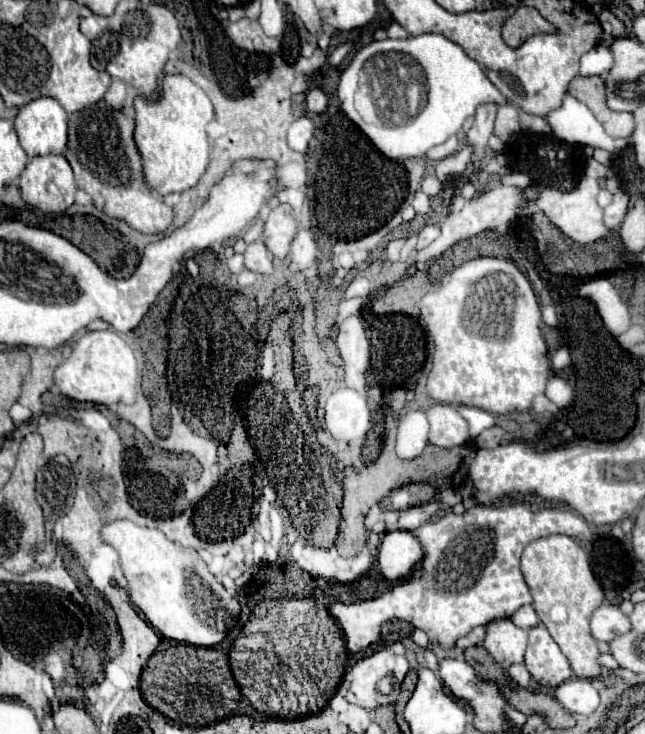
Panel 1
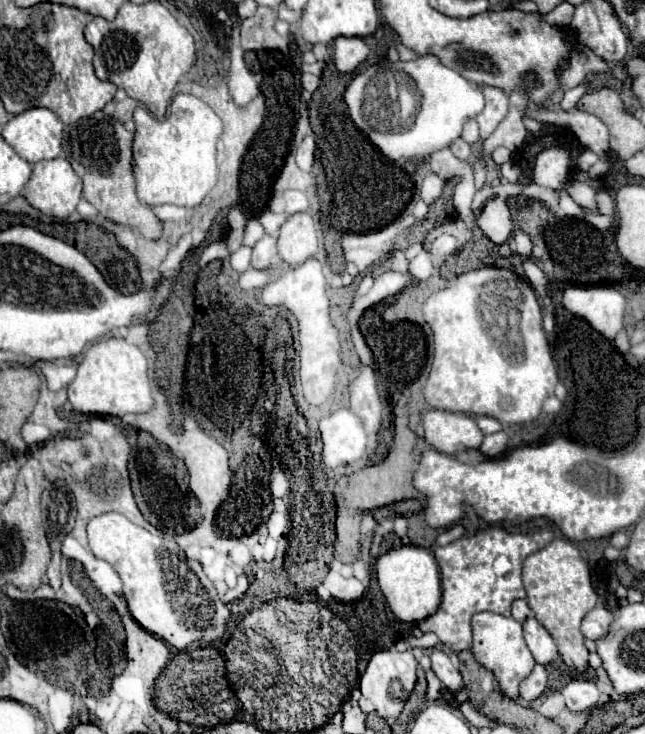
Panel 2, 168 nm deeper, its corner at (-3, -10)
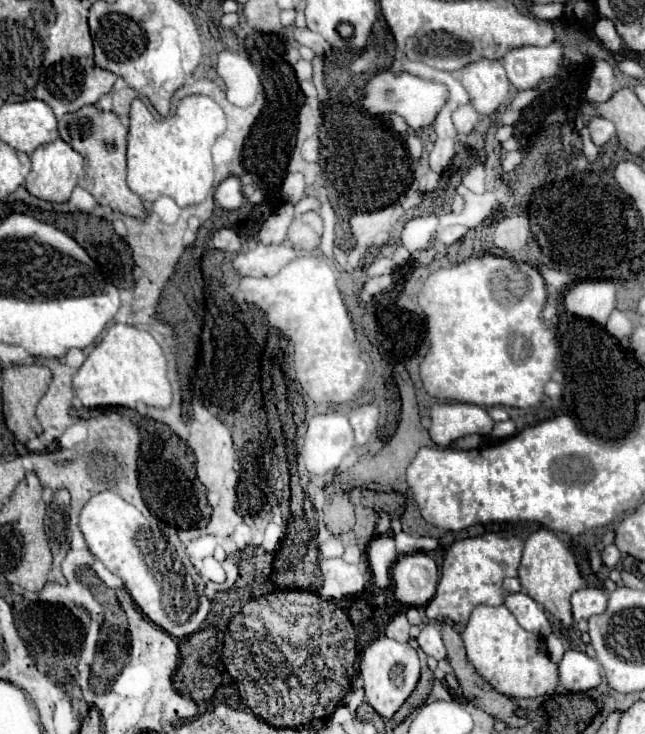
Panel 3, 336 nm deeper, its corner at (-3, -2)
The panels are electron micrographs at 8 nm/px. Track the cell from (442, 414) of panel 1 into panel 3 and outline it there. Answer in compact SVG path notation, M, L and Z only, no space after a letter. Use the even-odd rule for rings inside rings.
M461 402L435 404L431 408L431 420L433 424L429 434L439 446L447 446L449 442L467 434L487 436L495 424L485 408Z

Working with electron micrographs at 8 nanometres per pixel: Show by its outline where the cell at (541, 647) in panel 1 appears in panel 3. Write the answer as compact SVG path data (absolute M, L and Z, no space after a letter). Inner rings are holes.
M515 592L515 594L507 594L503 600L503 606L509 608L513 612L513 616L517 618L517 622L529 630L535 632L541 638L547 638L551 634L551 622L549 616L545 614L545 610L525 592Z

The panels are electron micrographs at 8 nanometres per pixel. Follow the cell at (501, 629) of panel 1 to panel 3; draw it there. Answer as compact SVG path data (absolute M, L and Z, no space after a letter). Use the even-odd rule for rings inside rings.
M477 606L471 612L467 626L461 630L461 638L467 660L473 664L477 674L509 698L535 698L553 692L559 686L557 664L541 650L543 638L523 630L505 606Z

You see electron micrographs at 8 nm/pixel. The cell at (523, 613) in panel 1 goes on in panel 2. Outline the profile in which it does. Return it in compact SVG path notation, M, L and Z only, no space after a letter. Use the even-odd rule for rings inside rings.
M515 600L515 604L513 604L513 618L523 624L529 616L533 616L529 604L525 600Z

